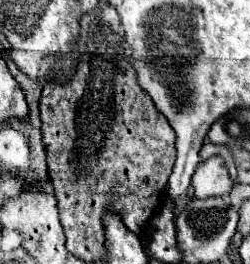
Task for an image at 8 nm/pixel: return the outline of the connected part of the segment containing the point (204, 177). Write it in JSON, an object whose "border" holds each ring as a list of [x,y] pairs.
{"border":[[[211,157],[197,165],[195,175],[191,179],[191,185],[195,189],[195,199],[207,199],[207,197],[219,197],[227,195],[233,189],[233,181],[229,177],[229,171],[225,165],[221,165],[221,157]]]}

